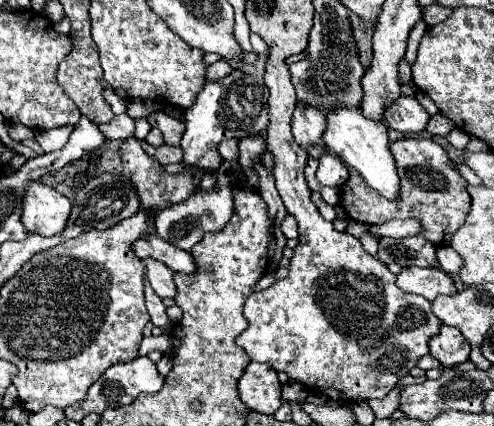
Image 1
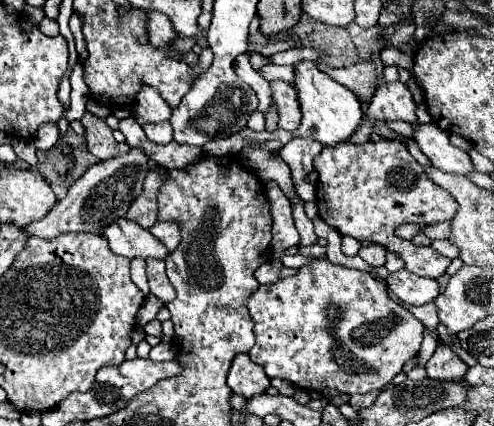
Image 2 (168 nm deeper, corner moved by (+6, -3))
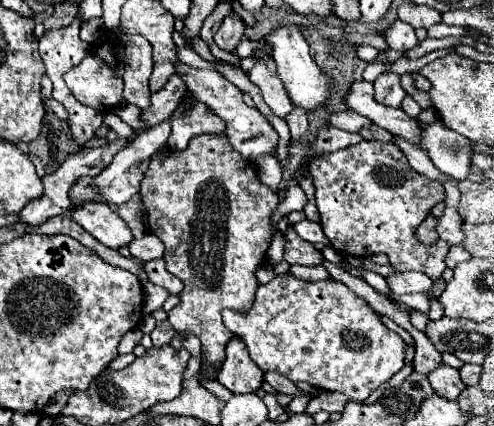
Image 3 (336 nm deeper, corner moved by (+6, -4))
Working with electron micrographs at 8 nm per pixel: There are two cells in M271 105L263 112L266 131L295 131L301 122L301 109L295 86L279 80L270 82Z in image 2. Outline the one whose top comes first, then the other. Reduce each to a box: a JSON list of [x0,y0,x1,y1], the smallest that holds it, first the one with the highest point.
[[270,80,301,131],[263,101,279,132]]

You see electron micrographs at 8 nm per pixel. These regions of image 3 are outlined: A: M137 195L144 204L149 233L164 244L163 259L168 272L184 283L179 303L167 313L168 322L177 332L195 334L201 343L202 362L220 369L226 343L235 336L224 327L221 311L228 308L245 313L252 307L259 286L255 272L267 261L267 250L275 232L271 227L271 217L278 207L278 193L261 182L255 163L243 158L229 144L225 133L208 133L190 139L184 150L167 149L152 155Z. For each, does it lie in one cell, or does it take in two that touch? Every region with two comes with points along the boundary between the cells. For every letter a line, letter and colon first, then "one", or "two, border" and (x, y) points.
A: one

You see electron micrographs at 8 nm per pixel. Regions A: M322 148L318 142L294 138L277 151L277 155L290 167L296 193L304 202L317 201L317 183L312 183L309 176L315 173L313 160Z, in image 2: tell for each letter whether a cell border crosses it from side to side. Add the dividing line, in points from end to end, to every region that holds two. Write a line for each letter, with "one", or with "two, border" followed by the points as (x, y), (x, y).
A: one

